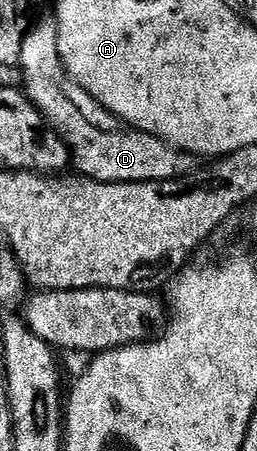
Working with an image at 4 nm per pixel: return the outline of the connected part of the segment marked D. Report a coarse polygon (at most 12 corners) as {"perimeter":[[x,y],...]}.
{"perimeter":[[53,19],[27,31],[21,87],[73,167],[109,184],[196,160],[137,132],[67,76]]}

